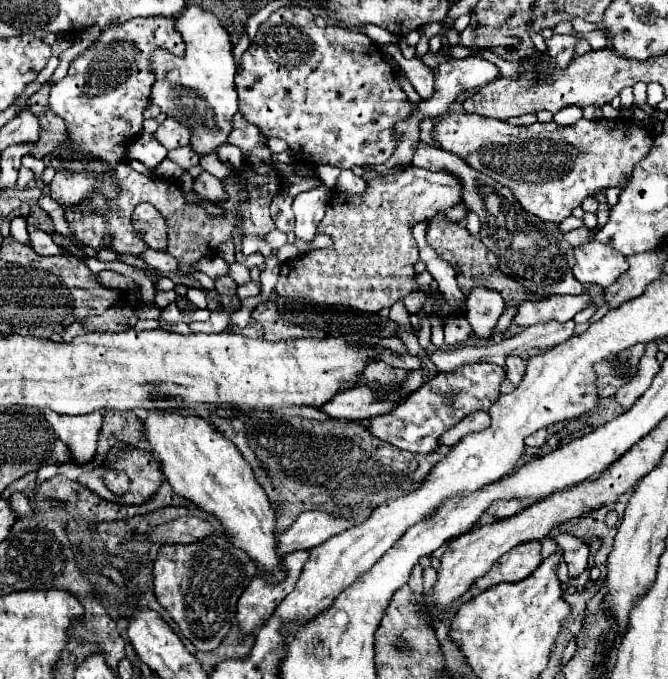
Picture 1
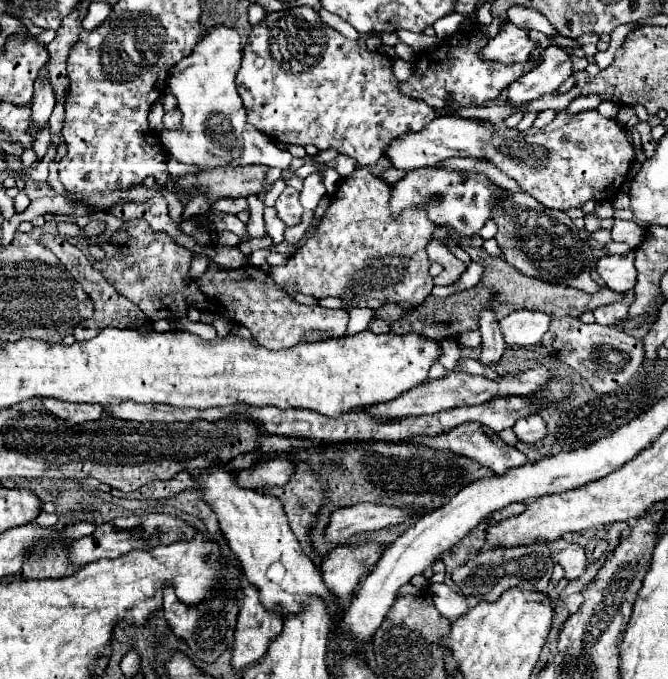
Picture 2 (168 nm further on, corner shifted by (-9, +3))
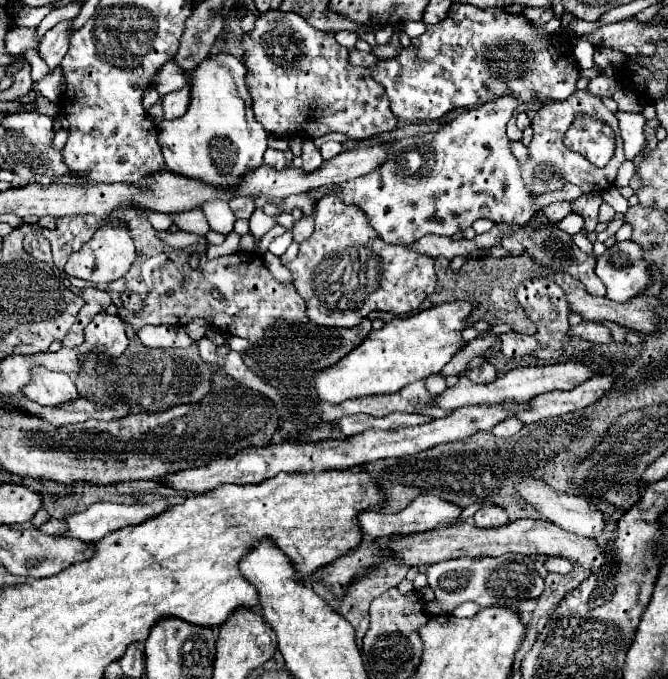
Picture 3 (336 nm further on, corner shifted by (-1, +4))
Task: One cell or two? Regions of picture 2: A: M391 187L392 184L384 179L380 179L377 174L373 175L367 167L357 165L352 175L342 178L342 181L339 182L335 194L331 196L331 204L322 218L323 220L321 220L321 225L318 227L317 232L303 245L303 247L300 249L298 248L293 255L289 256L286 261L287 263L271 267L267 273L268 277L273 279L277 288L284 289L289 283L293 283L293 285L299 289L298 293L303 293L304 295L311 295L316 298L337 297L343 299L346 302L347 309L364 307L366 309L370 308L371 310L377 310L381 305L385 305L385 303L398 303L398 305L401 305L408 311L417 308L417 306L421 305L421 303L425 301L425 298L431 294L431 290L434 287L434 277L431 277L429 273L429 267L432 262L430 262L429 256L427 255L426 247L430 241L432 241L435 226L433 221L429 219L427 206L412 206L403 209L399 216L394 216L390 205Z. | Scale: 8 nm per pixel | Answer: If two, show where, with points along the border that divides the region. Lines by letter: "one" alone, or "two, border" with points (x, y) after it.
A: one

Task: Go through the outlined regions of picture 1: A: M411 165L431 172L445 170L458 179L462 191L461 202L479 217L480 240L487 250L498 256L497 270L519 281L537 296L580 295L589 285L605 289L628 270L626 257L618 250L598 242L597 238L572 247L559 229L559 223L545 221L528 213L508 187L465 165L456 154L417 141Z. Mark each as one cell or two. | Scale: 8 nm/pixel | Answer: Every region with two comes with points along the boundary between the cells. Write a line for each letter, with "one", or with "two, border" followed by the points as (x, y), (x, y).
A: two, border (574, 247), (572, 253), (576, 260), (572, 266), (572, 273), (580, 282), (587, 286)

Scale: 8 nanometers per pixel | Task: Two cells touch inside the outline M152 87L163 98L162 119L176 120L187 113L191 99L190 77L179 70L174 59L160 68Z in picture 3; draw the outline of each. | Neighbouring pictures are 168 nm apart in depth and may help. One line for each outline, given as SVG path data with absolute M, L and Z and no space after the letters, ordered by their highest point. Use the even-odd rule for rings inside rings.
M172 59L157 72L152 87L163 97L173 91L180 90L181 87L187 85L188 81L190 81L190 77L183 74L177 67L175 60Z
M188 81L187 85L181 87L180 90L173 91L166 94L166 96L163 96L160 112L165 112L165 115L162 115L162 119L170 121L184 116L187 113L190 104L190 92L190 81Z

